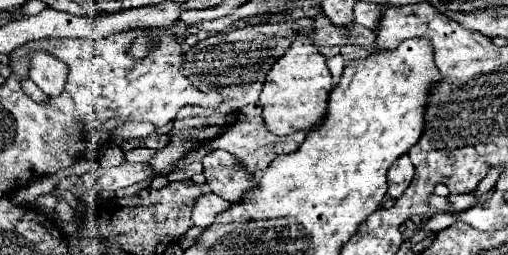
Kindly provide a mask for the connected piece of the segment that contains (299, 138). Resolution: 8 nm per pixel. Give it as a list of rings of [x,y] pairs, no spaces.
[[[241,115],[239,121],[235,125],[231,125],[221,137],[215,139],[217,141],[217,149],[225,149],[229,153],[233,153],[235,157],[241,159],[241,165],[251,171],[251,173],[257,173],[257,167],[259,171],[267,169],[269,163],[277,157],[277,155],[285,155],[285,153],[295,153],[301,143],[305,141],[305,133],[293,133],[289,137],[265,137],[265,123],[261,117],[249,117],[249,115]]]

